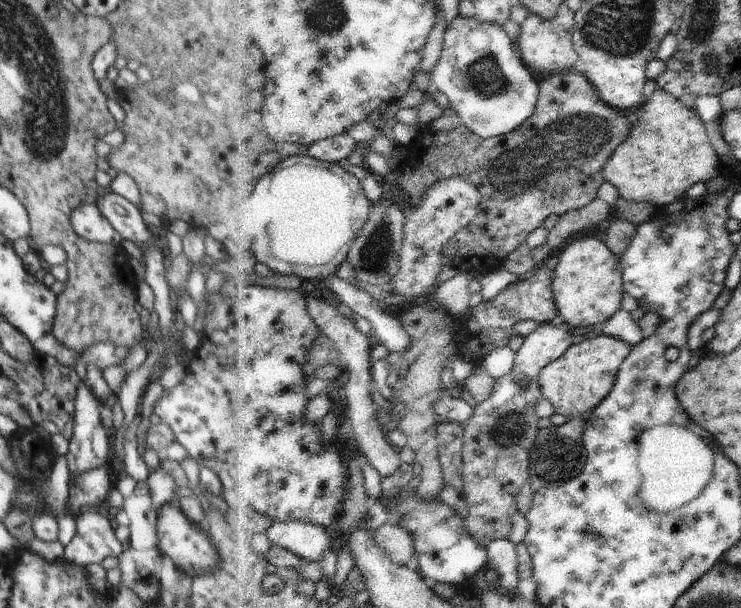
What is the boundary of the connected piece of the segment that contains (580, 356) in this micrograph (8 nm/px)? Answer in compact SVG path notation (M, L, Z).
M603 334L583 340L541 372L544 397L564 416L589 416L610 396L617 384L622 365L634 350L633 344L614 335Z

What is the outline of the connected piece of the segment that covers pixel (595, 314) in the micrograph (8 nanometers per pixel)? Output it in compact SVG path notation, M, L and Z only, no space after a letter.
M586 237L568 245L560 256L554 281L554 292L560 320L577 331L605 324L622 308L625 290L625 267L621 258L600 238Z

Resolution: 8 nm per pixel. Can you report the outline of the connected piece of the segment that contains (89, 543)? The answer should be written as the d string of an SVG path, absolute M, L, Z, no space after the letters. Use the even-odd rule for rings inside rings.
M84 510L75 517L76 534L64 547L64 560L86 567L101 563L106 556L120 558L125 546L114 534L107 512Z

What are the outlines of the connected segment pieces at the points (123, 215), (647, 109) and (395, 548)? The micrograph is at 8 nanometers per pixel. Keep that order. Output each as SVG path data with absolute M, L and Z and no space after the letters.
M110 192L97 198L97 207L123 239L142 244L152 239L140 208L121 195Z
M658 89L640 110L640 119L633 127L630 138L616 151L605 168L606 181L619 189L621 198L639 203L652 203L666 208L684 198L688 188L696 182L710 182L718 174L718 158L710 146L706 126L694 110L674 96L674 93Z
M386 523L375 532L376 544L398 564L415 562L416 541L414 535L400 525Z

